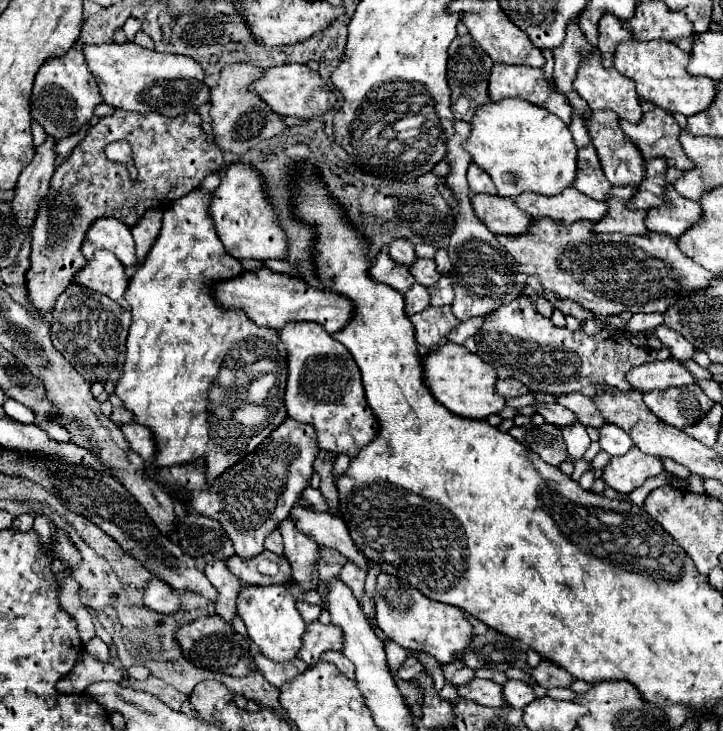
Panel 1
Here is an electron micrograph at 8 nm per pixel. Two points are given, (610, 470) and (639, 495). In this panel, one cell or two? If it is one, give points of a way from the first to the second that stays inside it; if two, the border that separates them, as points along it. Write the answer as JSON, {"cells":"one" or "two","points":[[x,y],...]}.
{"cells":"two","points":[[629,495],[636,488],[643,486],[649,479],[661,475],[661,473],[664,471]]}

